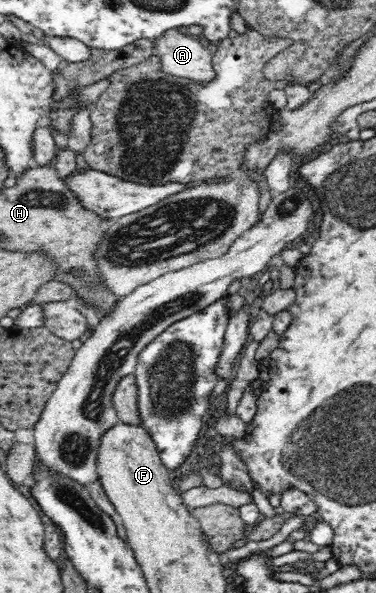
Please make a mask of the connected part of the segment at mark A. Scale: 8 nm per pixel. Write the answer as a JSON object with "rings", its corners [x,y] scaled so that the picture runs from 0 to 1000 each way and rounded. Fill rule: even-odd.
{"rings":[[[452,47],[410,66],[410,78],[436,121],[519,140],[566,133],[566,93],[495,49]]]}

